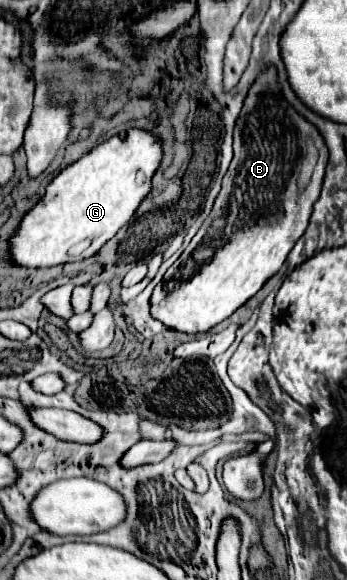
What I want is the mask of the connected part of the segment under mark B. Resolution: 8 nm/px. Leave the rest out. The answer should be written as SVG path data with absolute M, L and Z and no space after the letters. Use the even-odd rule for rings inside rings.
M275 70L261 72L249 90L237 118L233 150L235 156L223 178L213 212L197 230L187 250L167 268L149 300L151 316L175 332L209 332L255 296L281 270L287 254L305 232L313 202L317 202L321 192L329 152L317 128L285 102ZM307 138L313 140L319 160L309 186L299 194L297 176L307 156ZM215 218L221 218L221 232L215 228Z

